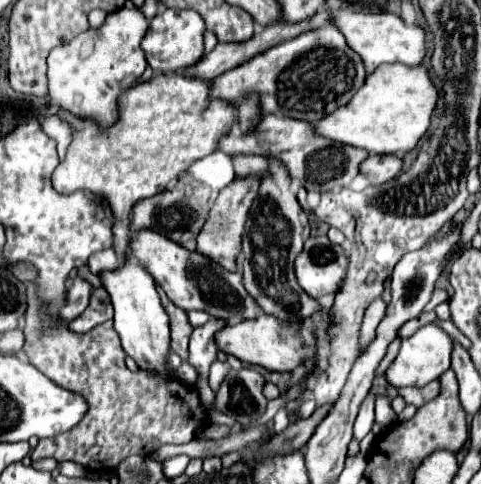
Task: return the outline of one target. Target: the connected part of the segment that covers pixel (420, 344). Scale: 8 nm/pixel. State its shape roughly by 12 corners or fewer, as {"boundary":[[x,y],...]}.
{"boundary":[[434,323],[402,339],[384,377],[424,387],[450,369],[452,339]]}

